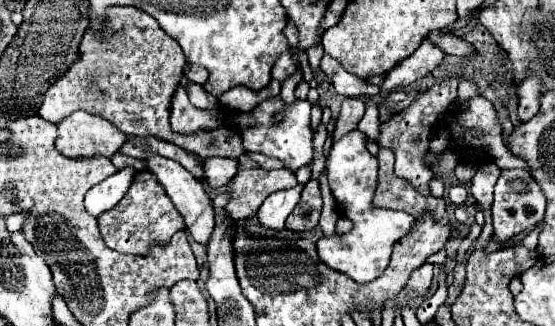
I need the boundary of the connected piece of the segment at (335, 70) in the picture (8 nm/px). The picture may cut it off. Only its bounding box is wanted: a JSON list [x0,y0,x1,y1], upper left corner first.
[321,54,379,98]

